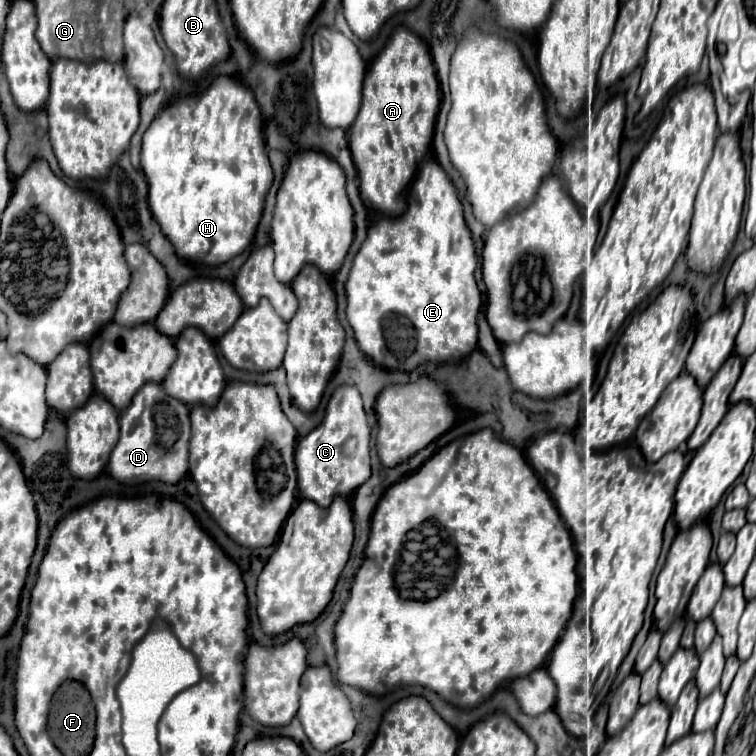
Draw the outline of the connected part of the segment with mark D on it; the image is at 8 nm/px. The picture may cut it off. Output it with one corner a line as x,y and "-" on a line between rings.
147,382
121,416
121,438
111,452
107,470
119,482
163,480
175,484
187,472
189,448
189,406
171,400
157,382

